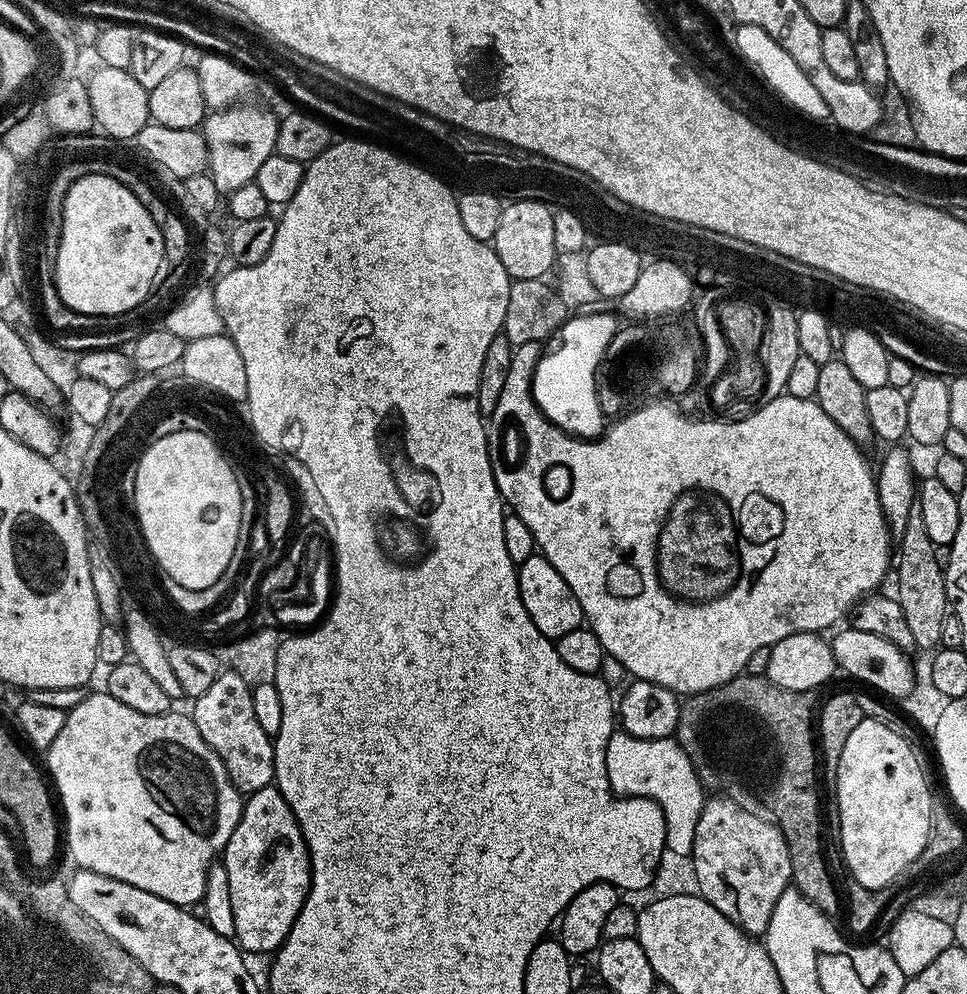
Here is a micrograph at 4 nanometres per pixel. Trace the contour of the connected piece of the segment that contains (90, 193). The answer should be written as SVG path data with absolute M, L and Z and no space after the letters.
M92 173L89 176L80 178L70 186L69 192L63 201L64 209L62 210L61 216L61 240L58 246L57 260L54 269L54 276L56 276L56 278L54 277L54 286L62 298L62 302L82 314L94 314L95 316L98 314L106 314L107 316L116 316L119 310L128 308L128 305L140 300L141 296L144 295L144 291L147 291L153 272L157 272L158 269L165 267L162 228L155 224L154 219L150 218L149 211L146 210L146 207L142 206L141 202L138 202L134 194L131 193L131 190L112 176Z

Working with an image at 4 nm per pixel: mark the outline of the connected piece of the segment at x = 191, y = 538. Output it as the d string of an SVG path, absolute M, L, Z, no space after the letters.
M186 427L172 433L169 439L160 440L158 443L155 443L151 450L147 451L142 465L142 474L140 475L143 528L148 537L150 537L154 551L158 553L160 561L162 561L162 567L168 568L168 573L174 576L179 583L187 584L188 587L200 588L201 590L212 586L218 578L222 577L223 571L230 564L230 558L233 557L234 546L238 543L238 534L240 533L238 526L242 519L241 483L237 479L232 479L232 473L236 468L231 459L228 461L224 457L222 448L219 443L209 444L208 440L201 438L196 430Z

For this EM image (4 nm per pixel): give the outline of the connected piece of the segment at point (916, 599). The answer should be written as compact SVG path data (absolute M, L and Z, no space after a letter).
M917 498L917 500L910 504L906 528L904 528L904 532L898 538L896 565L894 568L894 576L896 572L896 589L894 589L894 595L899 605L902 606L902 614L905 615L906 622L909 623L909 631L914 637L916 648L920 650L922 648L932 647L932 649L935 649L939 645L942 634L942 620L950 612L948 595L945 588L944 570L938 565L934 550L935 545L930 541L930 536L926 531L926 525L923 523L921 500Z

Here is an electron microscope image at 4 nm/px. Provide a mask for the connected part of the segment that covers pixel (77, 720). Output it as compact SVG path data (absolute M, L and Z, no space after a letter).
M107 691L92 692L84 701L78 703L78 706L66 712L62 730L58 738L54 738L52 745L47 748L46 756L49 772L47 775L54 785L58 804L62 809L62 820L66 825L66 848L68 844L68 852L72 855L77 869L85 868L94 874L106 874L106 878L118 878L118 882L130 882L130 886L138 886L138 890L150 890L150 894L158 894L158 898L166 898L166 902L174 902L181 906L191 906L204 899L208 867L223 853L226 842L230 842L230 834L234 834L234 826L238 826L240 821L244 800L242 793L235 788L226 774L222 758L218 758L218 754L214 754L206 738L198 734L198 726L193 722L191 715L184 713L183 716L179 710L162 714L138 714L138 710L122 706L122 702L108 695Z

